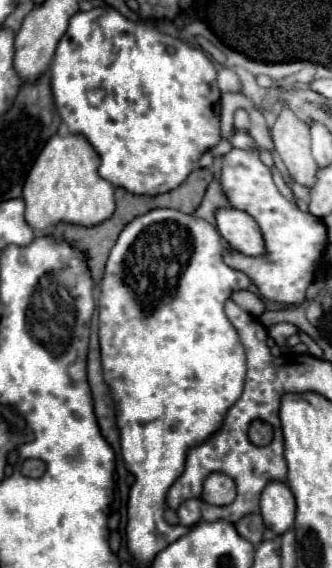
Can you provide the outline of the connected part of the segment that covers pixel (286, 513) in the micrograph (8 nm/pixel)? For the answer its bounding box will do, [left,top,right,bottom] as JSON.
[261,482,295,536]

